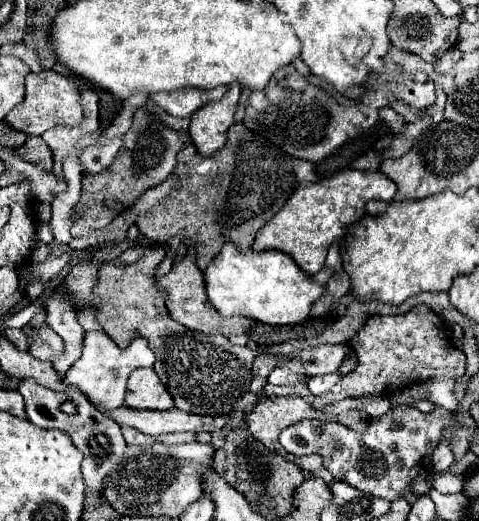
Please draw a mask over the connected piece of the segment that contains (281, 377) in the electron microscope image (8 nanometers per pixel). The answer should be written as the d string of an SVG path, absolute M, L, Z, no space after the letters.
M275 368L275 370L269 374L267 382L271 382L271 384L279 384L279 386L285 386L285 384L297 384L297 382L303 382L303 384L305 384L305 376L297 376L297 374L293 374L289 368Z

